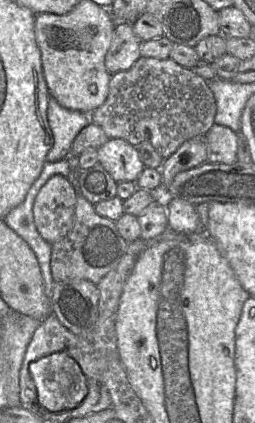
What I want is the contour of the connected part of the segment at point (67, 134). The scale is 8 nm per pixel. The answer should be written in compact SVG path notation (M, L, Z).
M51 95L48 99L47 118L53 135L53 146L46 160L57 162L69 157L74 139L91 120L89 114L62 107Z

